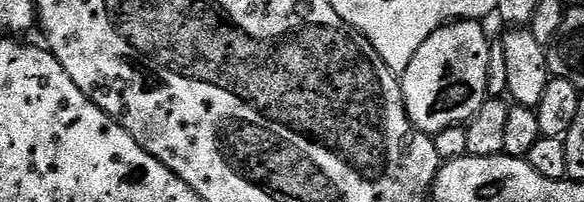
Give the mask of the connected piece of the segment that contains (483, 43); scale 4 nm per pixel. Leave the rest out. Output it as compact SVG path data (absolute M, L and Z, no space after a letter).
M452 21L449 25L441 25L428 35L428 39L424 39L416 55L412 55L412 63L408 63L400 75L400 84L406 114L410 116L413 128L435 135L454 125L465 126L474 118L476 111L480 111L487 98L488 55L492 44L491 38L486 38L484 26L482 21Z

